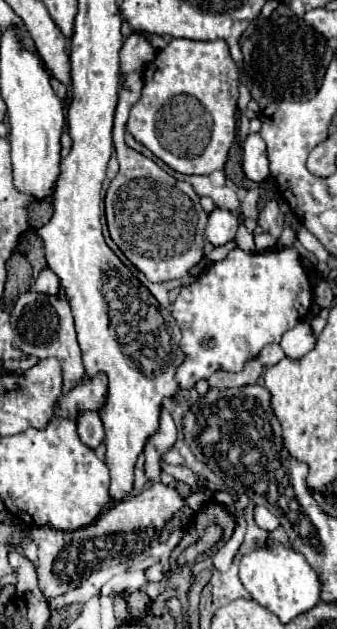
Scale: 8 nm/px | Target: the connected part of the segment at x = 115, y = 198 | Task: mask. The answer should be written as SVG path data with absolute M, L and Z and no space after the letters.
M131 73L121 79L119 105L115 111L113 125L113 141L119 159L119 173L111 181L105 195L105 213L111 239L125 253L125 257L153 283L163 283L171 279L179 279L189 273L193 265L201 261L203 253L203 231L207 225L207 213L199 203L199 195L195 189L177 181L169 173L165 173L155 161L145 155L133 151L125 145L123 133L129 117L131 105L139 99L143 87L143 77L139 73Z

